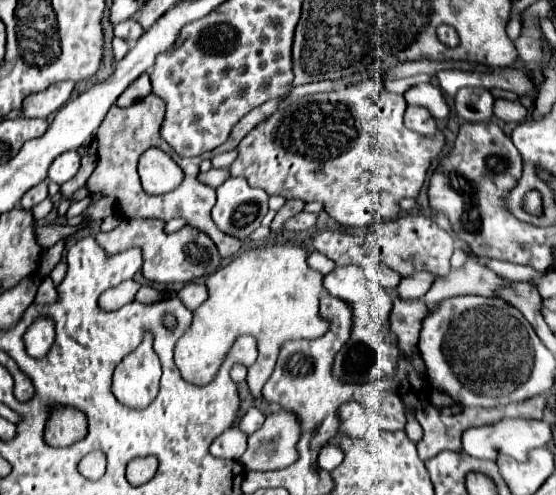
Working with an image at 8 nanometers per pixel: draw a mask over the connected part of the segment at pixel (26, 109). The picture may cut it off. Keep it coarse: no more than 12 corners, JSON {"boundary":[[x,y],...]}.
{"boundary":[[61,81],[25,97],[21,115],[49,117],[71,97],[75,83]]}

